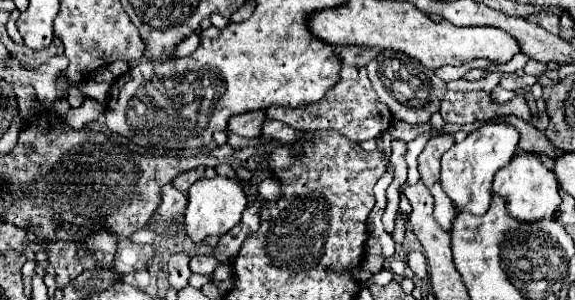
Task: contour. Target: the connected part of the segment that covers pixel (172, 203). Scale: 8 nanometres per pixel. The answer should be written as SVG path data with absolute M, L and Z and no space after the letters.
M172 183L162 187L162 203L160 203L160 215L164 219L182 219L186 209L188 197L180 193Z

